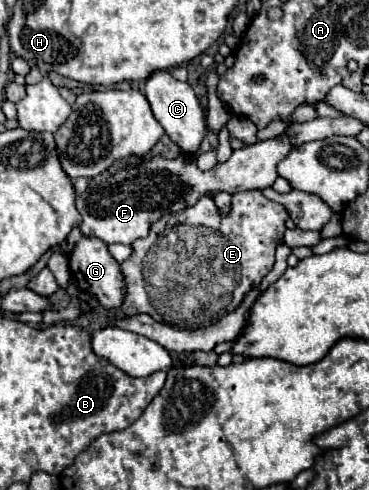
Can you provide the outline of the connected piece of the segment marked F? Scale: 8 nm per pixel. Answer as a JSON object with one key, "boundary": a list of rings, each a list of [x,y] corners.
{"boundary":[[[280,134],[276,138],[246,146],[242,150],[234,150],[228,162],[216,164],[208,172],[198,170],[196,162],[188,154],[178,156],[178,160],[162,160],[160,156],[156,156],[142,164],[126,166],[116,174],[104,172],[92,178],[86,192],[76,198],[78,212],[82,214],[80,232],[82,236],[100,238],[106,244],[132,244],[134,240],[144,238],[148,234],[152,222],[160,220],[164,214],[180,212],[184,208],[194,206],[204,194],[236,194],[244,190],[262,190],[272,186],[278,178],[278,162],[284,160],[292,148],[294,146],[290,144],[290,136]]]}

